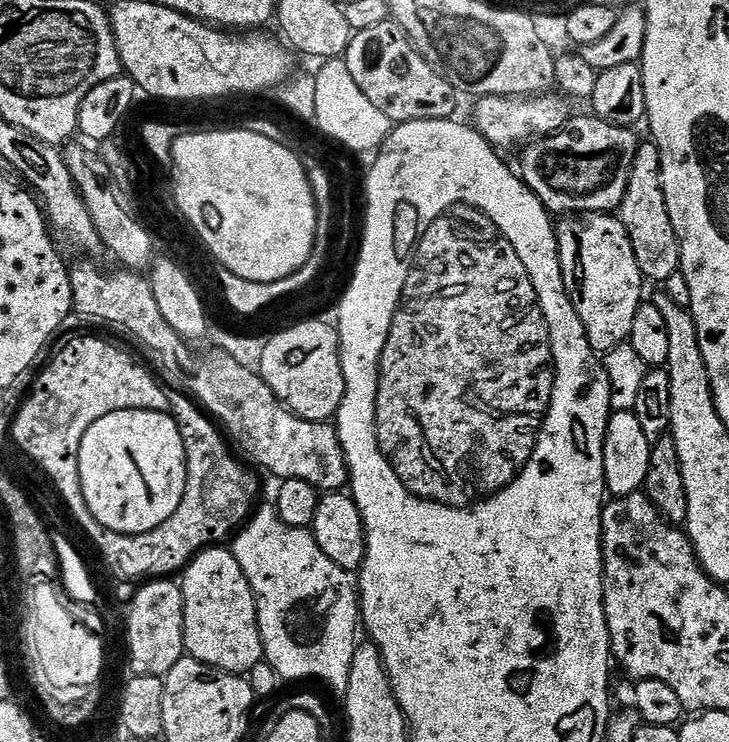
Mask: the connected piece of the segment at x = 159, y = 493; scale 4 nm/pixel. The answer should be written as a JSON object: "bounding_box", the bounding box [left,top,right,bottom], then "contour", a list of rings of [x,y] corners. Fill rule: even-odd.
{"bounding_box":[80,410,188,536],"contour":[[[118,410],[98,418],[82,440],[80,481],[90,514],[111,532],[137,536],[162,526],[178,510],[188,486],[186,450],[175,415]]]}

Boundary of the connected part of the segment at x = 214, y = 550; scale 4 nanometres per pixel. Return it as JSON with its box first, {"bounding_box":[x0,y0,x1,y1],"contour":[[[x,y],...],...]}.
{"bounding_box":[183,546,264,674],"contour":[[[224,546],[205,548],[192,557],[183,576],[185,653],[223,672],[246,674],[258,666],[264,660],[264,643],[256,617],[256,596],[232,551]]]}

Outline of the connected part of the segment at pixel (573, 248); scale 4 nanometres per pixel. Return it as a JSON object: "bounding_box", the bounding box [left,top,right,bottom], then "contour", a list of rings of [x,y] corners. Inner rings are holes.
{"bounding_box":[555,214,646,354],"contour":[[[572,214],[555,225],[556,245],[562,266],[562,278],[572,299],[574,310],[578,310],[578,318],[582,318],[582,326],[586,326],[586,338],[590,338],[590,346],[598,354],[614,350],[614,346],[628,343],[630,325],[634,322],[634,314],[638,314],[638,306],[642,302],[640,296],[646,287],[644,275],[640,272],[638,262],[634,258],[634,246],[626,234],[626,226],[612,214]]]}

